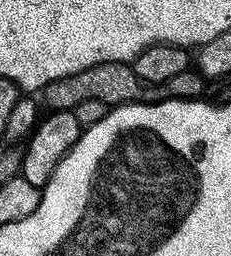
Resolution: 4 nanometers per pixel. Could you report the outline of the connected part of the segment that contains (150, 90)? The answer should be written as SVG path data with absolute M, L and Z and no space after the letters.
M108 62L95 64L95 68L83 68L83 72L75 72L75 76L67 76L63 80L55 80L47 84L39 92L39 98L46 107L46 111L72 110L80 103L87 100L99 100L109 107L126 106L127 104L147 104L159 102L166 98L191 98L196 99L201 90L203 79L200 73L192 69L179 72L179 76L171 76L166 82L152 82L143 80L134 72L128 62Z

